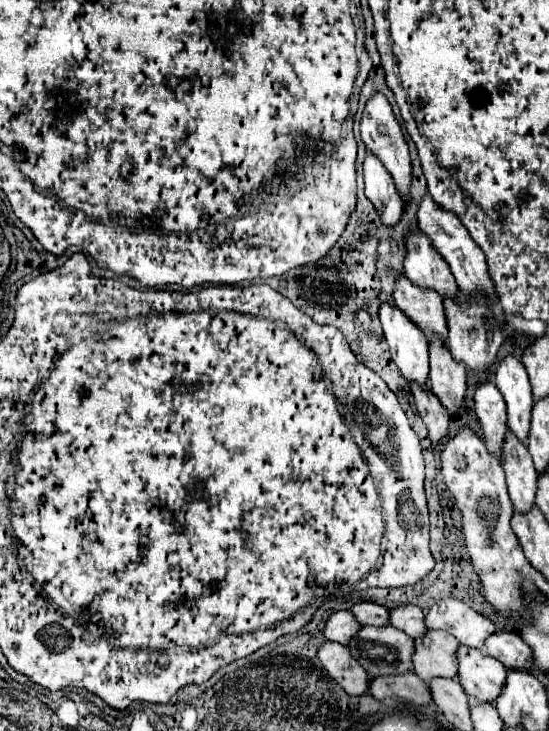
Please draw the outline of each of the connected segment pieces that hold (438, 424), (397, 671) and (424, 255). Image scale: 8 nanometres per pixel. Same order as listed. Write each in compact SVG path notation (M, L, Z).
M411 385L411 393L415 397L415 407L419 417L423 419L427 431L429 431L429 439L433 445L439 445L443 437L449 435L449 413L443 405L439 405L437 397L433 397L433 393L421 393L417 389L417 385Z
M387 625L385 629L361 627L349 643L353 657L371 677L403 675L413 671L415 643L403 631Z
M417 231L407 237L409 241L409 253L405 259L405 275L413 285L433 289L437 291L443 301L451 299L453 303L461 303L461 293L457 289L457 283L453 281L453 275L449 273L449 267L437 253L433 253L429 239Z

